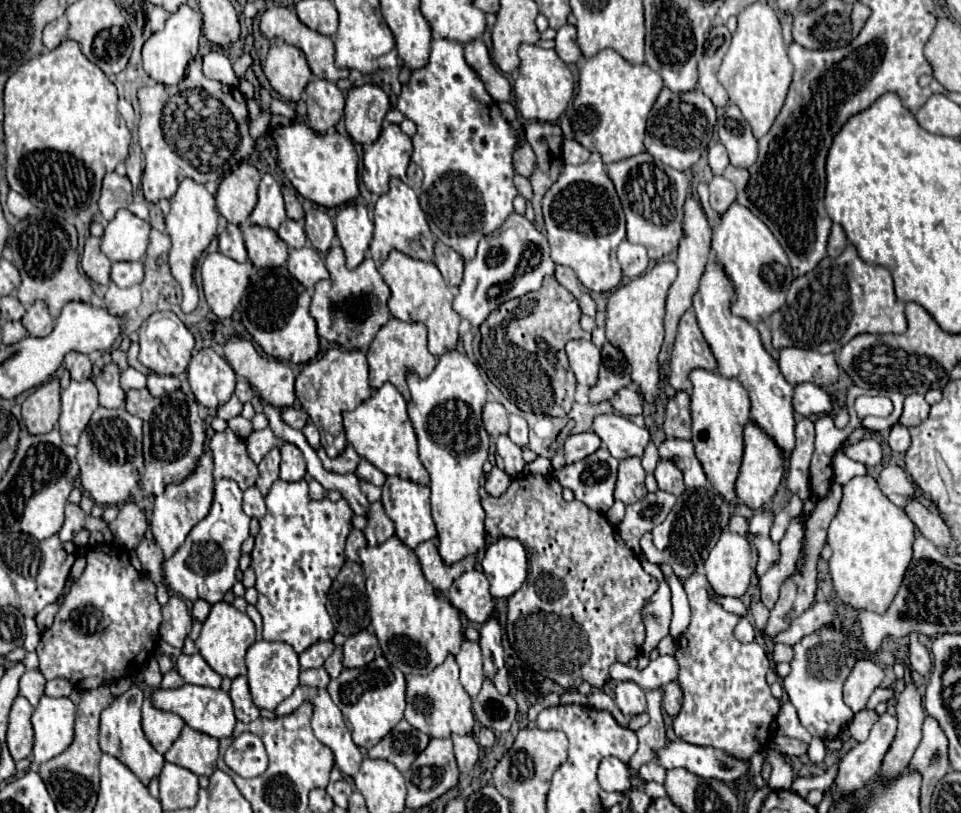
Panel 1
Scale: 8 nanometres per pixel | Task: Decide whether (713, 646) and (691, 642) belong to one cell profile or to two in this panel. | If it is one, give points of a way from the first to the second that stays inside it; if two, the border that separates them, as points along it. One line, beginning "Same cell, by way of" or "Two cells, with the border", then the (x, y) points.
Same cell, by way of (702, 646)

